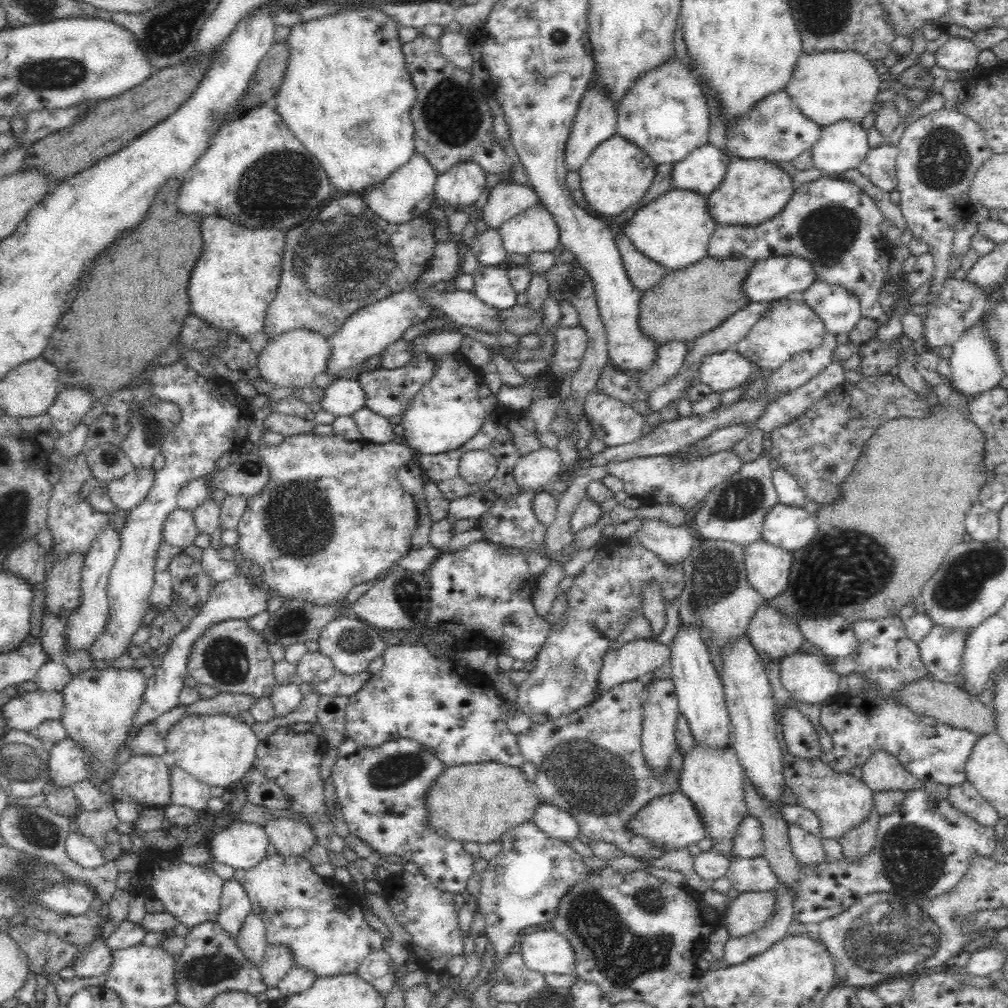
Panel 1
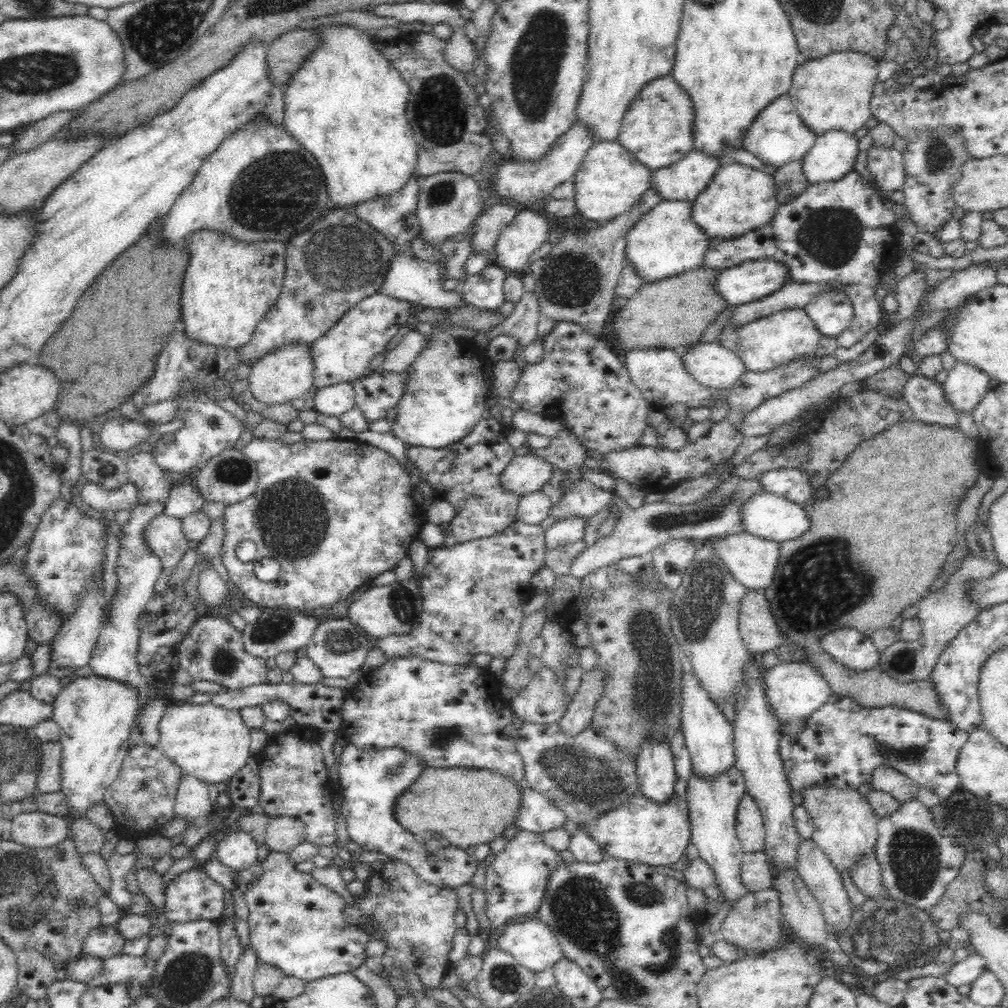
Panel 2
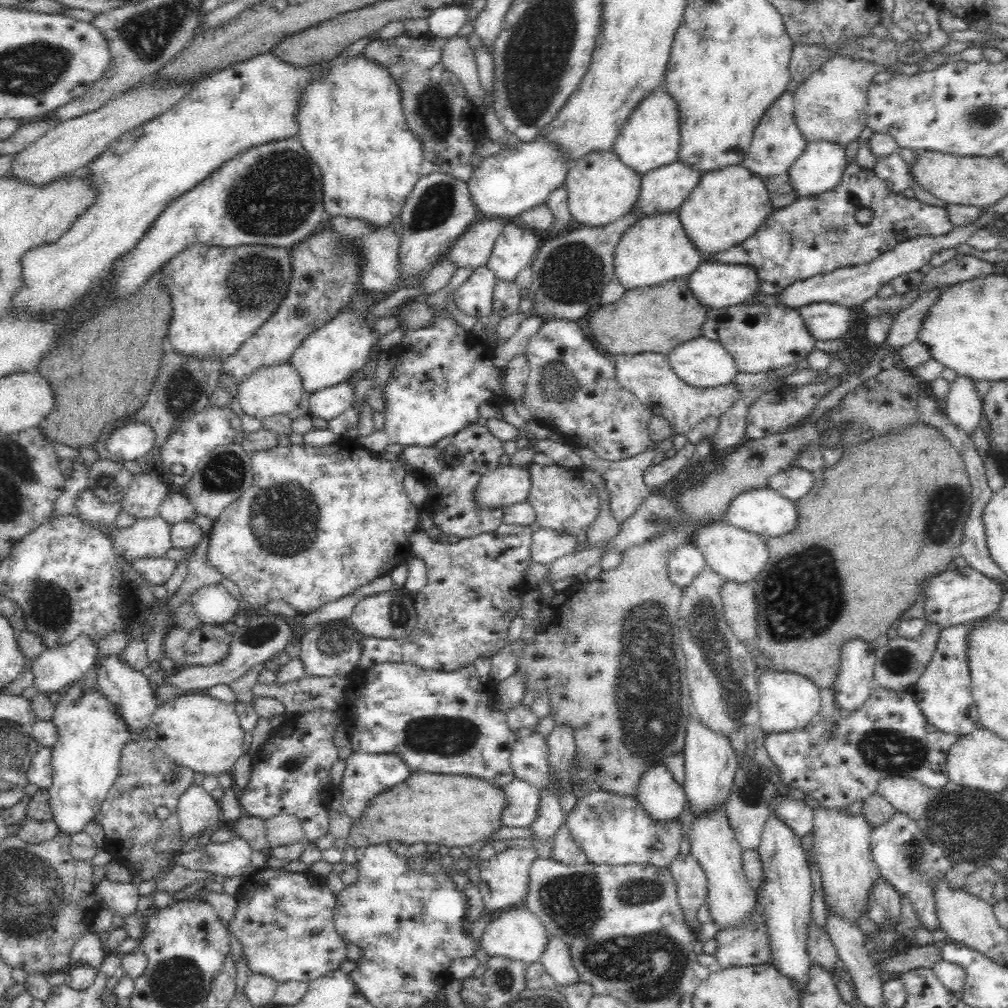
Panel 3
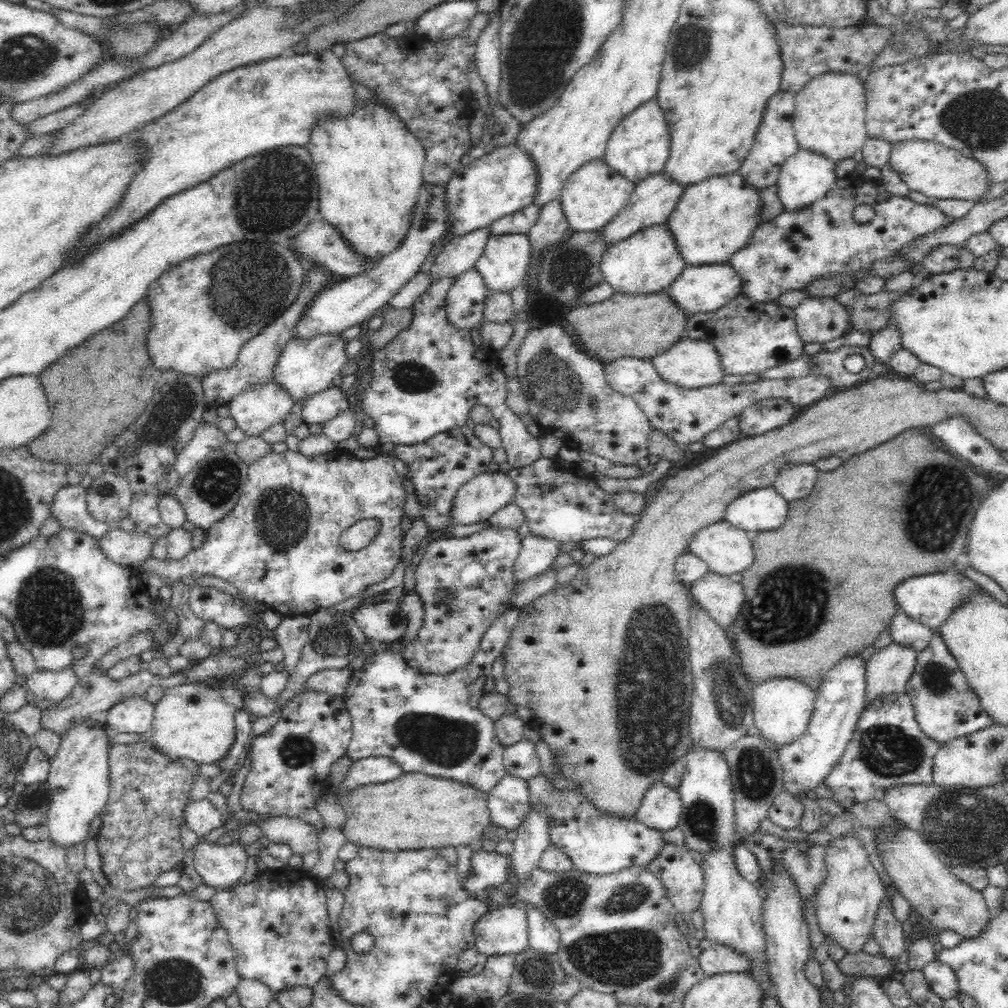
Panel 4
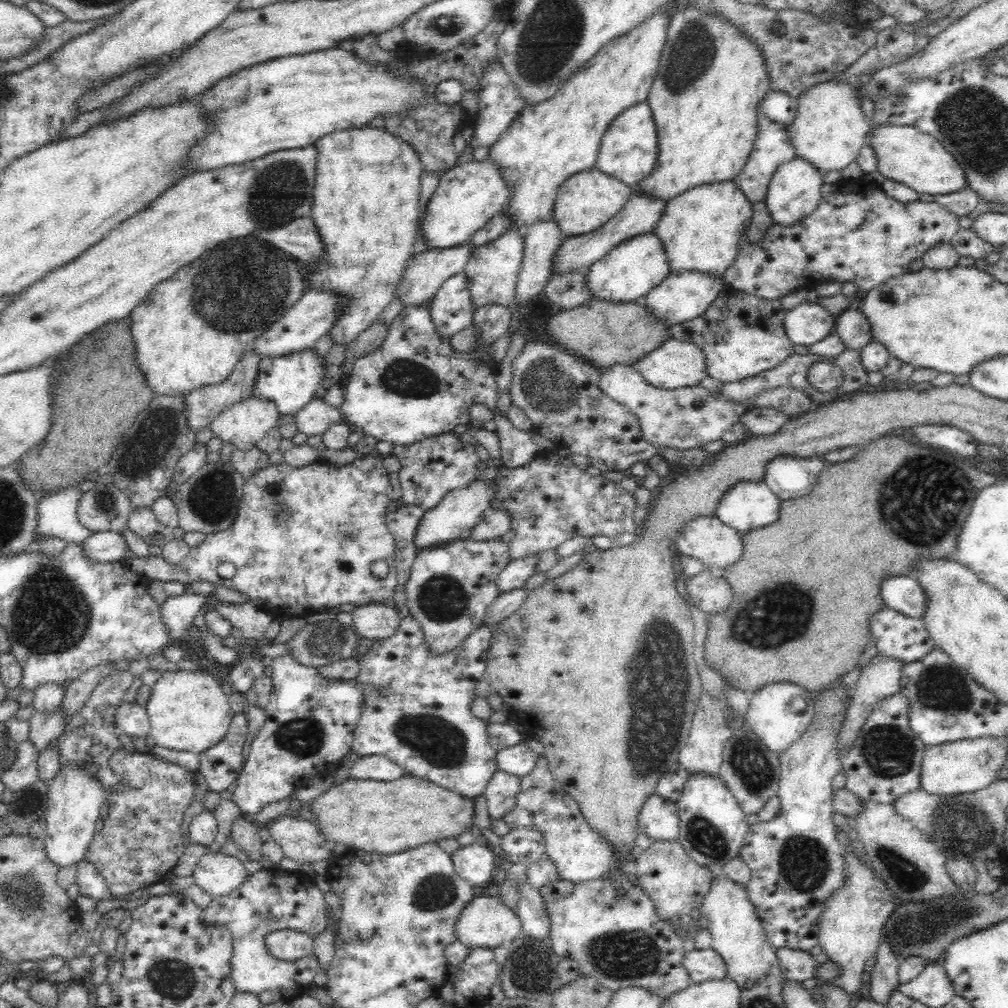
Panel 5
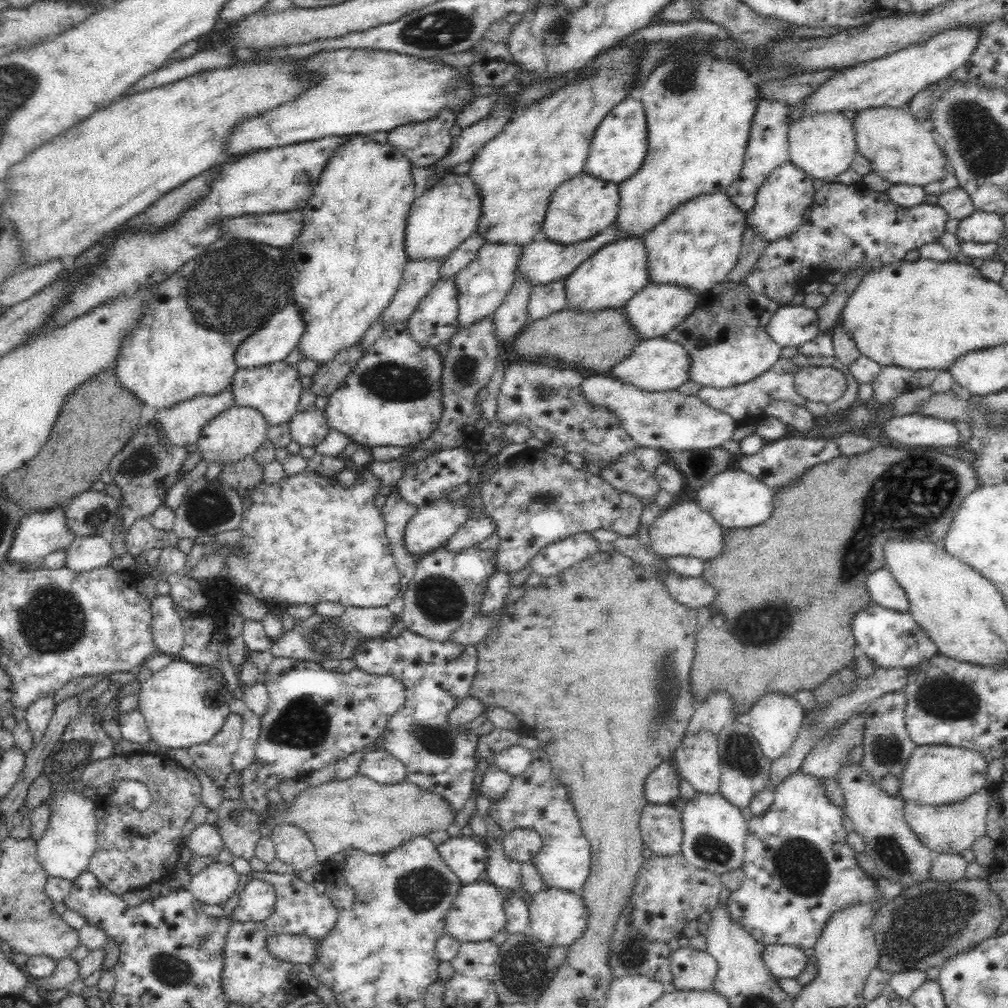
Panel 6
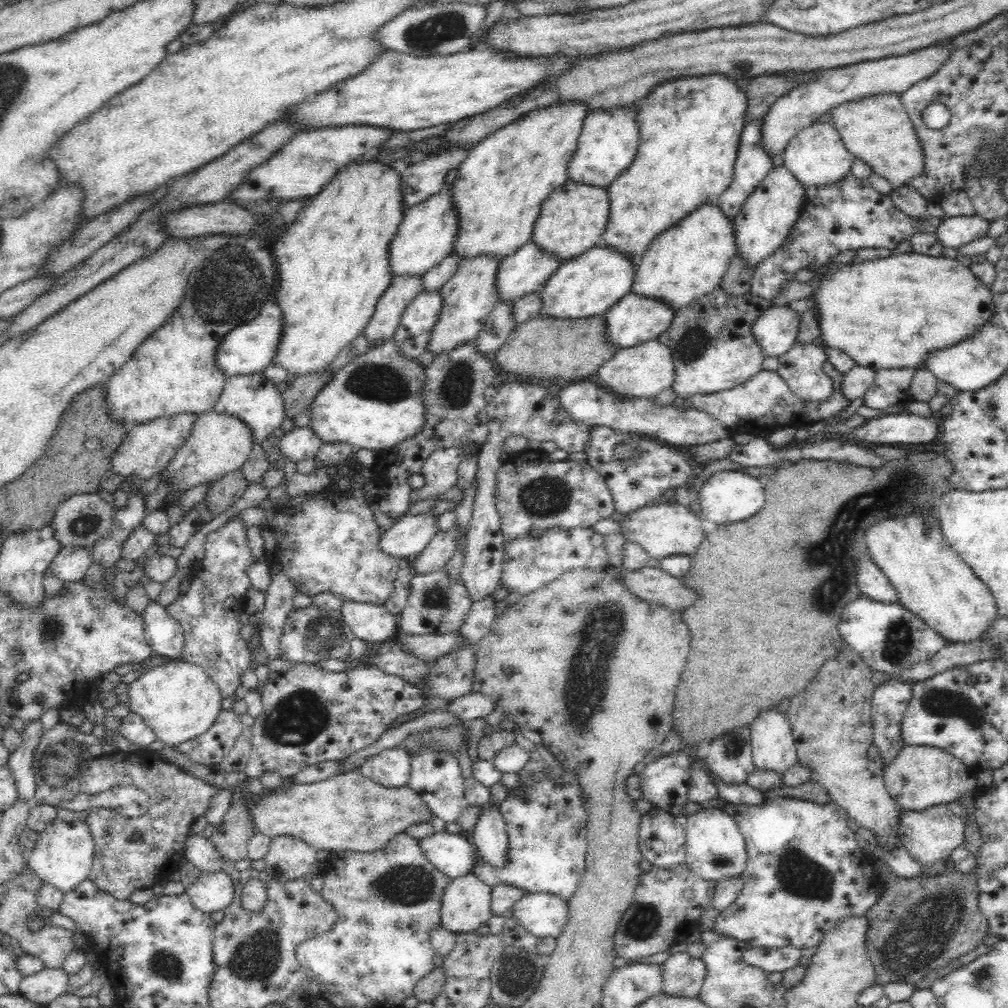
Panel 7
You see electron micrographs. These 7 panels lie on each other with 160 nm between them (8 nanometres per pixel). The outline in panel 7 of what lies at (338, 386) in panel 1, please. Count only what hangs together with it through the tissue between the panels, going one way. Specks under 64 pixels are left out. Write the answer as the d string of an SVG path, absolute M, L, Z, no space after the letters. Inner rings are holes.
M294 427L282 436L279 449L281 456L292 461L296 465L301 462L313 462L322 445L320 438L316 436L310 427Z

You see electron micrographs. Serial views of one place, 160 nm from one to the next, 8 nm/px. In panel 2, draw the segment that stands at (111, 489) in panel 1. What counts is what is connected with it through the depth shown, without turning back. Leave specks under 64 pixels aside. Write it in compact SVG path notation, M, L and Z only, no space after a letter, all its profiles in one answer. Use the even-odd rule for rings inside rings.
M128 482L124 486L109 492L103 490L98 484L84 483L79 490L79 496L84 505L92 507L99 512L112 511L131 511L136 507L138 492L136 486Z

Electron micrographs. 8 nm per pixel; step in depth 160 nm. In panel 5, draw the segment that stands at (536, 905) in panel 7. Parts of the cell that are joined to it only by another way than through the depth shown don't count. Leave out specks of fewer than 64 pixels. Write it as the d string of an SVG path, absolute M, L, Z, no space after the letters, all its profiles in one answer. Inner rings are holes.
M634 872L618 873L605 879L589 880L570 884L566 880L555 880L551 885L539 888L549 920L549 938L554 953L559 958L571 958L580 965L580 973L593 976L610 991L634 986L644 989L664 1001L672 994L690 986L688 972L682 967L686 953L683 939L673 932L670 921L656 915L654 903L644 893Z

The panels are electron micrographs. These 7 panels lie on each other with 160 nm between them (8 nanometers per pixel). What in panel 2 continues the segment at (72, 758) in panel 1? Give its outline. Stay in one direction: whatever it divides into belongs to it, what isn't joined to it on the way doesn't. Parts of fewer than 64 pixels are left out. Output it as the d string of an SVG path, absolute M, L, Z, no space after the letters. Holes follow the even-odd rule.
M42 742L42 756L36 772L36 786L42 793L60 790L60 743Z

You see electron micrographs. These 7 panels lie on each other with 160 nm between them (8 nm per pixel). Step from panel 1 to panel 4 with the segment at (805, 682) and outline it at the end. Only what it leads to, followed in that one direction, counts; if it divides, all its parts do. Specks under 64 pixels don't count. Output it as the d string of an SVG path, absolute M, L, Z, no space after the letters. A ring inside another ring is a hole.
M778 677L752 684L754 727L776 747L784 747L800 738L808 729L817 691L799 680Z

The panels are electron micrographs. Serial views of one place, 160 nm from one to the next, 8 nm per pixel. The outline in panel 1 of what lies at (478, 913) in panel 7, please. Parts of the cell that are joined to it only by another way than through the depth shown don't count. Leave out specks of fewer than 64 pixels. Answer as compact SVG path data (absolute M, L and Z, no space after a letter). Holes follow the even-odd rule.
M552 928L524 932L515 947L527 968L538 973L574 974L575 953L564 936Z

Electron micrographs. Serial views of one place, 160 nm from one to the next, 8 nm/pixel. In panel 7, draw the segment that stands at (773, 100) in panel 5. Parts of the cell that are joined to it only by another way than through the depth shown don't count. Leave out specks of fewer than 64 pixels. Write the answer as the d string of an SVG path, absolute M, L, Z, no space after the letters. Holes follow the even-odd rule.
M762 118L746 121L736 150L732 182L719 196L717 204L724 217L733 219L744 201L772 170L772 161L760 145Z

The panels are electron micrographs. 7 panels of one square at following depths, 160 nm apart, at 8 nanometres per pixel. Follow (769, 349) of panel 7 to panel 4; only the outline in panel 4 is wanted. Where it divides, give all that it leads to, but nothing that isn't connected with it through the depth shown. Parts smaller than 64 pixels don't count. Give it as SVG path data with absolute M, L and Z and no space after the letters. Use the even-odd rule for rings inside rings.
M808 297L793 308L796 331L802 342L834 340L846 334L850 328L847 305L832 297Z

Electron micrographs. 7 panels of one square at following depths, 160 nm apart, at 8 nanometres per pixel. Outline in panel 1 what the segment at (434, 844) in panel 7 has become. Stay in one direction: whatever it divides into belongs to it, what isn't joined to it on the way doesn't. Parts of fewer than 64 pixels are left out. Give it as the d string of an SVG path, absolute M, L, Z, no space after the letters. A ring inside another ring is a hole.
M528 821L508 829L501 836L503 848L499 854L493 856L486 868L481 872L481 893L479 898L479 911L485 918L486 929L484 936L492 941L496 948L495 964L498 965L511 953L510 948L516 950L520 937L524 932L535 928L547 927L556 916L556 904L564 892L584 880L588 872L594 872L591 867L586 867L580 859L580 855L568 845L568 843L552 838L538 829L534 823Z

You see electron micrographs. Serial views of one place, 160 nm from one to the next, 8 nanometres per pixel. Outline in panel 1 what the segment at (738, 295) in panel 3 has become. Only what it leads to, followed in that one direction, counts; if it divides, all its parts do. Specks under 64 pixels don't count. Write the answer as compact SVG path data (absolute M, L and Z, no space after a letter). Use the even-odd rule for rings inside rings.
M774 255L755 261L740 287L742 287L744 295L748 296L752 302L769 302L784 299L792 292L804 292L814 280L816 280L816 272L810 267L808 260L795 256Z

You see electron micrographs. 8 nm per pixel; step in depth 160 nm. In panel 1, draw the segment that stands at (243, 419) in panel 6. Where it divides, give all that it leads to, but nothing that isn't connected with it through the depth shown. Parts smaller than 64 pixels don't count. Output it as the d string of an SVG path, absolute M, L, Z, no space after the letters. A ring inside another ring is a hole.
M294 329L272 337L257 355L257 367L262 380L276 387L306 388L313 384L315 376L326 370L330 353L328 337L308 329Z

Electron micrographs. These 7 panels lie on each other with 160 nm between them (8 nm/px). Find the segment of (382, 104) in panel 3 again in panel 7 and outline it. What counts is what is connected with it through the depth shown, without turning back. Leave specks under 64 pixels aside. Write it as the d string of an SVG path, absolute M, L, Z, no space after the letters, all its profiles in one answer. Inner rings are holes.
M386 159L350 163L336 173L322 190L311 197L269 249L276 261L276 282L280 288L274 303L280 307L282 332L272 364L284 368L290 377L320 373L368 324L377 300L394 276L388 263L388 246L404 216L400 195L400 169L386 165Z

